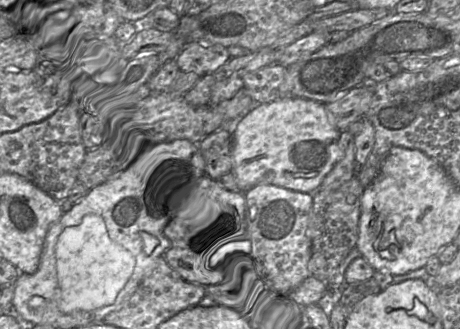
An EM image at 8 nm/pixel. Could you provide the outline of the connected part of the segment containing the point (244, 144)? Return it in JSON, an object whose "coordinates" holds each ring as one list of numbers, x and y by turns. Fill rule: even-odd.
{"coordinates":[[287,97,270,103,255,105,255,107,240,120,232,132,233,167,230,175,234,181,234,196,241,197,253,187,262,184,270,184,292,191,313,194,319,189,323,178,343,156,343,151,339,146,339,136,340,131,333,125,333,121,326,109,326,106,322,103,305,98]]}

